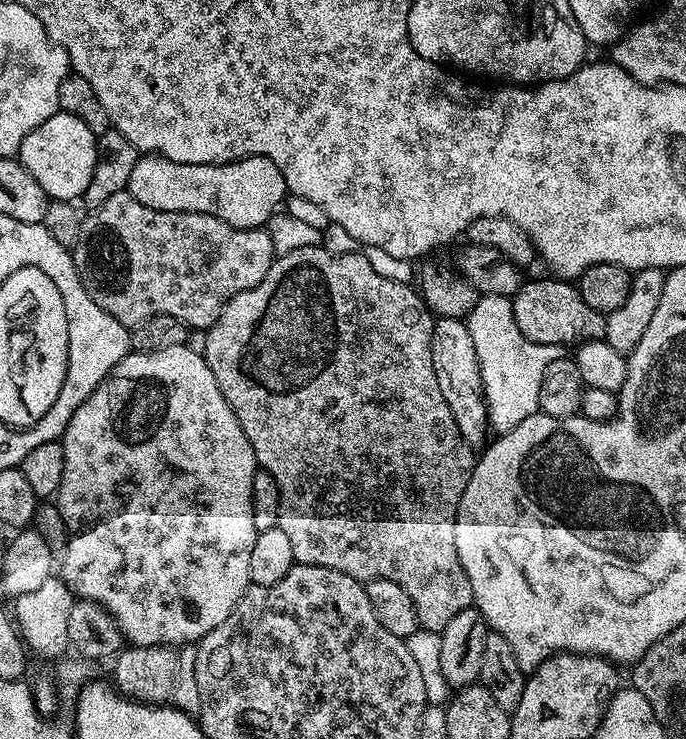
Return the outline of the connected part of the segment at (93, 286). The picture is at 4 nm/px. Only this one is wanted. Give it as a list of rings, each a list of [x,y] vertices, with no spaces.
[[[126,190],[114,194],[114,198],[106,198],[106,202],[102,202],[102,206],[91,209],[81,219],[78,242],[72,245],[70,251],[74,266],[80,275],[82,286],[90,294],[90,298],[94,298],[96,305],[102,310],[106,310],[106,314],[110,314],[118,322],[122,322],[126,326],[135,326],[155,316],[169,316],[178,322],[182,322],[190,330],[211,328],[212,323],[217,320],[222,314],[222,310],[230,302],[230,298],[234,298],[234,294],[242,294],[242,290],[250,290],[254,286],[258,286],[258,282],[262,282],[262,278],[266,278],[266,270],[270,270],[272,261],[276,256],[270,234],[264,228],[235,228],[210,214],[154,210],[150,206],[142,206],[142,202],[138,202],[138,198],[134,198]]]

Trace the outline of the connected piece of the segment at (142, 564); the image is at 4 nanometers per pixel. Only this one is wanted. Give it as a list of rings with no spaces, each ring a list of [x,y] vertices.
[[[187,343],[178,346],[166,346],[162,350],[154,350],[153,352],[129,351],[118,362],[118,366],[114,366],[112,373],[103,380],[103,382],[92,391],[90,398],[86,398],[86,402],[82,402],[82,406],[78,406],[78,410],[74,410],[74,414],[70,418],[70,422],[66,426],[62,443],[64,453],[66,454],[66,466],[62,470],[62,482],[60,488],[56,491],[54,503],[60,509],[64,524],[68,527],[70,533],[63,549],[64,561],[59,561],[58,576],[64,581],[64,585],[71,590],[73,597],[82,600],[93,600],[98,602],[112,615],[118,622],[118,626],[122,630],[125,641],[129,645],[137,644],[138,646],[192,646],[195,645],[206,634],[210,634],[210,630],[214,630],[214,626],[222,626],[222,622],[226,622],[226,618],[230,618],[230,614],[234,610],[234,606],[238,606],[238,602],[242,598],[242,594],[250,587],[250,553],[254,550],[254,542],[256,541],[256,527],[254,526],[254,506],[252,505],[252,483],[254,482],[254,474],[258,470],[256,463],[256,455],[250,446],[250,442],[246,438],[246,434],[242,430],[242,426],[238,426],[238,418],[234,418],[234,410],[230,410],[230,406],[226,402],[226,398],[222,398],[222,390],[218,390],[218,382],[214,382],[214,374],[210,374],[210,366],[204,361],[203,355],[199,351],[196,352],[192,348],[188,348]]]

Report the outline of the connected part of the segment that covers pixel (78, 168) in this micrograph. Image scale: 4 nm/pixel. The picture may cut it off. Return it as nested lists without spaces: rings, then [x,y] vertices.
[[[61,110],[22,138],[18,159],[31,171],[34,182],[42,186],[49,198],[76,202],[83,197],[86,186],[90,186],[96,165],[97,139],[97,133],[92,132],[86,122]]]

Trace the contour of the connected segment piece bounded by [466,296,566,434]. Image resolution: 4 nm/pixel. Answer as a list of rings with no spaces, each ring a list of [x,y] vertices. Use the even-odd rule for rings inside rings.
[[[480,296],[466,323],[478,354],[491,431],[499,434],[514,430],[518,422],[526,422],[526,418],[540,412],[542,374],[546,374],[546,366],[550,366],[550,362],[565,359],[565,345],[530,342],[526,334],[518,330],[512,301],[506,296]]]

